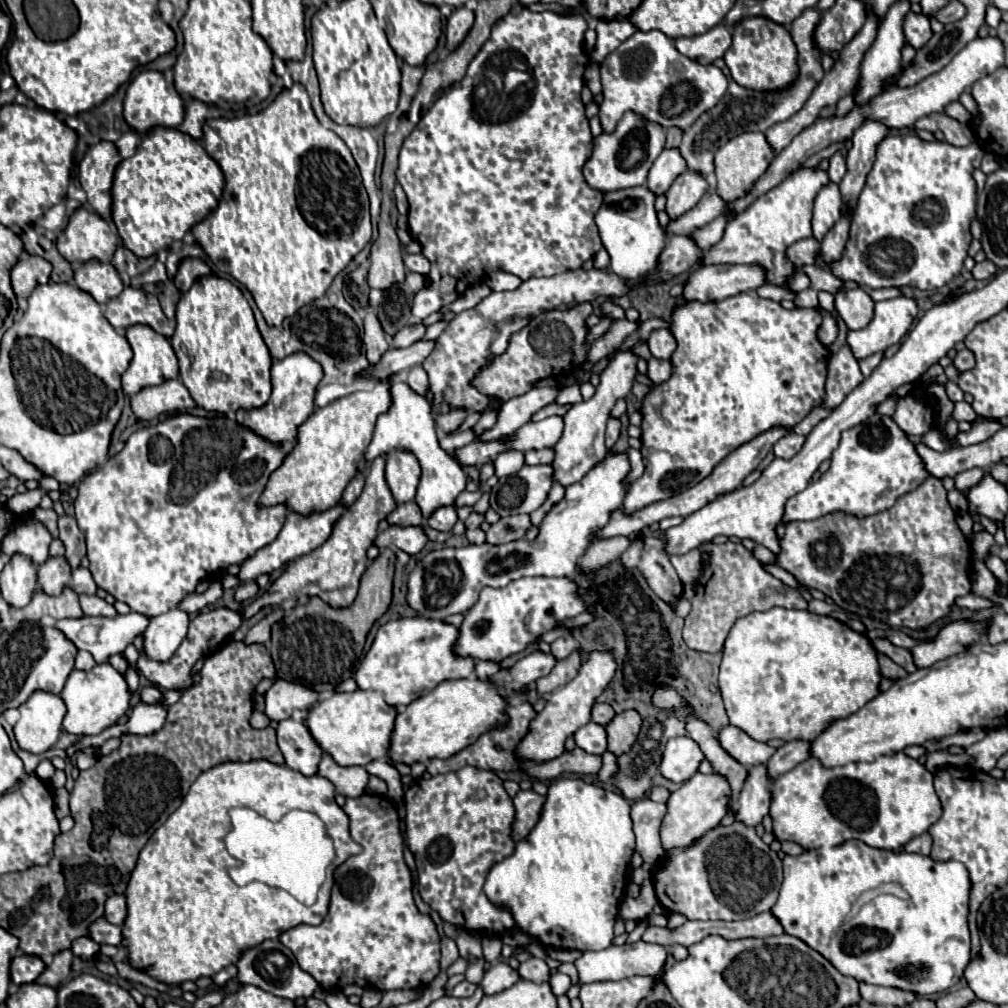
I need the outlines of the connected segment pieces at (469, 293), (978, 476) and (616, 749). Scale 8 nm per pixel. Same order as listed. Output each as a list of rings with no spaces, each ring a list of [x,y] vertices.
[[[483,284],[483,285],[472,285],[473,287],[469,287],[465,294],[460,295],[456,301],[451,303],[448,307],[443,307],[441,309],[442,313],[446,312],[454,312],[458,314],[466,309],[471,309],[475,307],[482,299],[487,297],[491,293],[491,289]]]
[[[968,469],[968,471],[962,471],[962,473],[958,473],[958,477],[954,477],[954,481],[956,481],[956,489],[958,491],[970,491],[972,487],[976,487],[982,479],[984,479],[984,475],[986,475],[986,469]]]
[[[624,711],[620,715],[616,715],[610,725],[606,725],[606,733],[608,733],[608,751],[614,753],[616,757],[630,753],[638,731],[640,731],[642,719],[636,711]]]

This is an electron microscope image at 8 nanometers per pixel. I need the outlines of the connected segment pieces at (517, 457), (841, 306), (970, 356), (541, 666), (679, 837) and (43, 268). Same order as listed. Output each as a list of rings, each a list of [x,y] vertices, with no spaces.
[[[502,453],[502,457],[498,457],[498,461],[494,461],[498,477],[514,475],[522,469],[522,465],[524,465],[524,455],[522,453]]]
[[[864,289],[836,293],[836,311],[848,329],[864,329],[874,317],[874,301]]]
[[[962,349],[958,351],[958,355],[954,357],[954,365],[958,367],[958,371],[968,371],[974,367],[974,353],[970,349]]]
[[[534,651],[530,655],[526,655],[524,659],[520,659],[512,669],[512,681],[504,683],[504,687],[510,689],[520,689],[524,685],[530,685],[534,681],[538,681],[540,677],[546,677],[556,665],[556,657],[552,653],[542,653],[542,651]]]
[[[696,773],[690,781],[686,781],[680,789],[670,793],[668,797],[668,813],[662,819],[662,829],[660,829],[662,847],[670,849],[670,845],[688,845],[690,841],[706,833],[706,829],[718,825],[730,811],[730,801],[732,801],[730,795],[732,795],[730,781],[724,775]]]
[[[22,255],[20,261],[12,269],[12,287],[16,297],[28,299],[36,285],[46,283],[50,279],[52,265],[36,255]]]

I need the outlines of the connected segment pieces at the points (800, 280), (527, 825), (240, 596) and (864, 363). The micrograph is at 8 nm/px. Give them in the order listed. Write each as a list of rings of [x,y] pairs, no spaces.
[[[796,273],[787,281],[787,288],[794,293],[807,289],[809,285],[809,279],[803,273]]]
[[[532,789],[530,791],[518,791],[518,795],[514,797],[514,807],[516,807],[516,823],[512,829],[514,841],[522,841],[530,835],[530,831],[540,821],[544,801],[546,801],[546,797],[538,795]]]
[[[252,581],[252,583],[242,583],[242,585],[238,585],[238,589],[236,589],[236,593],[234,593],[234,599],[238,601],[238,603],[246,603],[246,601],[250,601],[252,597],[256,597],[258,595],[258,585]]]
[[[880,351],[880,353],[874,353],[874,355],[870,355],[870,357],[866,357],[866,359],[858,359],[858,363],[860,363],[860,367],[862,367],[862,373],[864,373],[864,377],[868,377],[876,367],[878,367],[878,363],[884,359],[884,353]]]

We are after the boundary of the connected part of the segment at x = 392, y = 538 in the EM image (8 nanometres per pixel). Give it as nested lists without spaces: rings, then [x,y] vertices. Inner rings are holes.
[[[392,525],[376,537],[374,545],[378,549],[400,547],[408,555],[418,555],[424,549],[426,541],[428,539],[426,539],[422,527],[396,527],[396,525]]]

